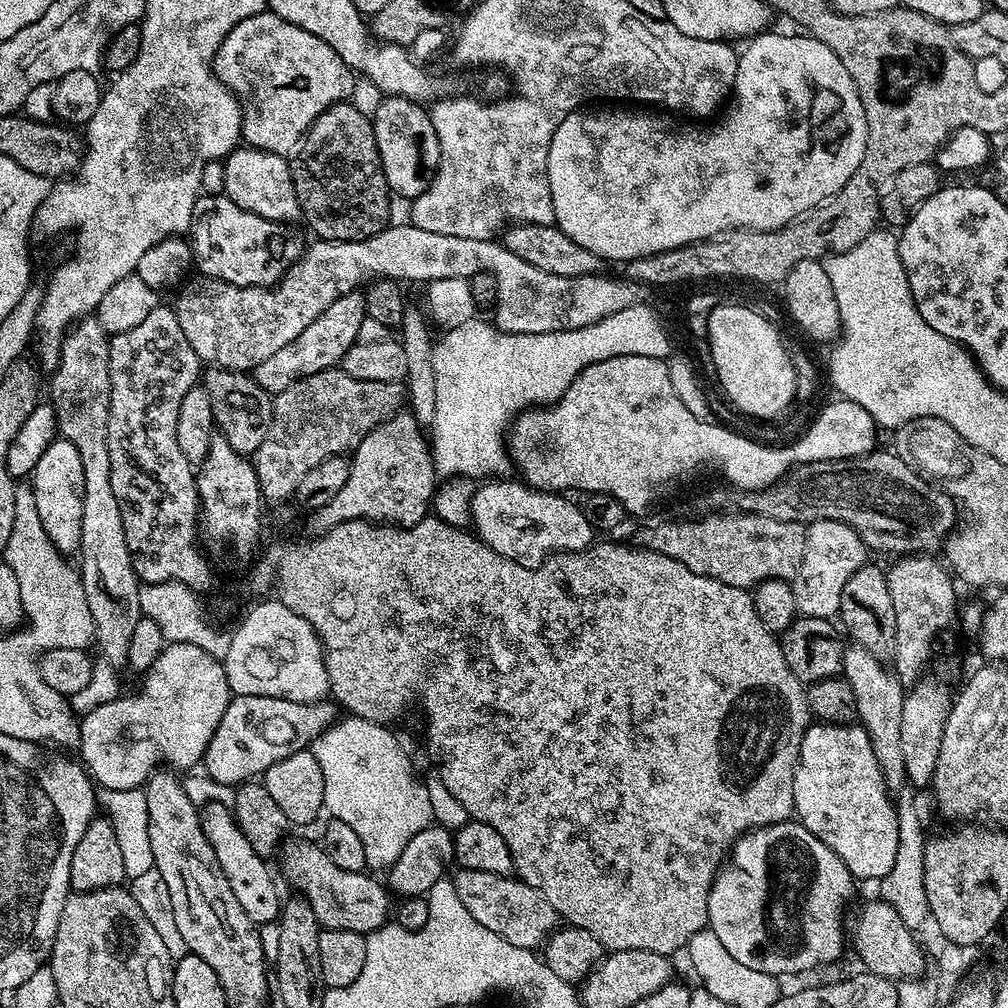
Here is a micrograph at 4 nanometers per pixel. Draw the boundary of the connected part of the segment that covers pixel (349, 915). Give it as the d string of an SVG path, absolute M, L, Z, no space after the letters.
M291 840L283 845L279 853L280 868L284 871L285 878L296 887L293 889L303 896L306 902L310 902L314 918L318 918L321 929L354 930L367 934L389 923L390 892L381 881L380 885L374 877L368 876L372 874L367 871L342 870L342 866L330 862L319 843Z

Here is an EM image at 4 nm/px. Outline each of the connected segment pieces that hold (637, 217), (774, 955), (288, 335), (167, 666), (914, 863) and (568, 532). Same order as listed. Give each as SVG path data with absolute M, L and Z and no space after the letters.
M765 30L759 36L751 37L748 44L739 53L738 74L732 87L730 103L726 111L719 117L720 124L713 128L699 128L699 123L683 124L675 120L675 115L665 114L660 110L645 110L640 106L584 106L562 118L558 130L554 130L554 138L550 138L550 154L548 155L548 177L550 178L550 198L554 202L554 218L556 227L567 236L574 238L578 246L586 246L586 250L594 250L605 262L612 260L637 260L643 256L653 256L666 250L681 248L687 244L696 244L699 240L711 240L734 228L753 228L754 230L774 230L784 228L800 219L812 209L836 196L846 182L850 182L850 174L858 170L858 162L862 162L862 154L866 153L866 113L862 99L855 89L854 79L846 74L846 66L821 40L813 36L783 36L780 32Z
M799 822L767 824L751 829L736 841L729 851L712 889L708 891L707 927L726 946L727 953L764 974L777 978L808 972L811 968L835 964L841 959L846 944L846 932L840 925L844 900L852 896L854 877L851 870L806 826Z
M411 222L395 224L365 240L313 239L313 244L311 241L305 247L304 253L288 267L281 280L271 286L243 288L203 274L197 275L197 280L189 279L179 289L180 297L174 303L174 311L190 346L194 346L205 365L247 373L266 362L270 354L282 350L286 342L294 342L294 338L298 338L298 334L302 334L302 330L306 330L306 326L310 326L310 322L314 322L314 318L318 318L318 314L322 314L322 310L326 310L330 302L338 302L338 298L357 291L373 277L397 282L404 282L404 279L431 282L444 278L468 279L474 274L489 272L494 282L498 282L498 327L503 332L514 334L578 330L594 322L602 322L602 318L610 318L610 314L618 314L618 310L626 310L649 299L649 289L637 280L614 280L609 274L562 278L562 274L549 274L547 270L538 270L538 266L530 266L530 262L518 258L518 254L514 254L496 238L454 238L454 234L434 234L434 230L422 230Z
M190 642L165 643L142 680L144 689L137 696L121 694L79 721L79 759L100 788L139 788L163 760L176 770L197 767L233 697L223 663Z
M906 786L896 798L898 824L897 857L888 874L878 882L879 897L890 904L908 928L918 930L929 921L929 903L925 890L925 842L928 839L917 808L914 806L915 791Z
M523 482L516 484L488 484L484 492L488 495L488 501L484 504L484 496L480 490L473 491L472 494L472 518L471 523L474 527L475 535L484 541L486 546L490 546L498 554L510 558L527 568L537 568L544 563L549 554L557 550L566 552L583 552L593 543L594 530L590 522L586 522L586 514L583 507L571 504L564 494L554 492L542 492L535 488L528 487Z

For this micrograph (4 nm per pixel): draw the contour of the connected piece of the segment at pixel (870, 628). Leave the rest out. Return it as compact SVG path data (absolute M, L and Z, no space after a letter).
M866 562L842 586L842 602L838 613L844 619L851 639L861 644L874 658L885 662L891 661L896 654L896 623L894 622L894 602L890 602L888 578L883 567Z

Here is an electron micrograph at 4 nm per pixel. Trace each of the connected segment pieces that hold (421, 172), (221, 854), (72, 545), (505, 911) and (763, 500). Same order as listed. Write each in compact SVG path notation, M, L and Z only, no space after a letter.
M387 96L381 101L376 112L373 111L372 121L383 172L393 193L412 200L428 188L440 165L437 131L434 130L431 113L419 101L401 96Z
M208 802L202 808L202 830L214 846L214 854L218 854L218 866L222 866L222 874L226 874L226 882L230 882L230 890L234 890L234 898L238 898L238 906L246 910L248 917L257 925L279 921L282 907L282 895L272 872L268 869L269 861L254 851L254 846L246 842L246 834L238 826L231 807L227 803Z
M66 439L53 440L46 454L38 458L38 466L34 466L30 487L34 494L34 506L38 506L38 518L42 518L42 526L50 542L61 554L75 553L79 549L85 486L86 477L82 474L82 457L78 450Z
M460 868L457 873L451 877L451 882L462 898L462 906L470 910L470 918L474 918L474 922L482 922L486 930L494 930L494 934L506 938L506 942L536 950L556 931L558 917L554 906L550 906L543 894L526 881L515 875L486 874L486 870Z
M873 450L866 456L852 456L848 460L819 460L813 464L798 464L781 480L759 492L744 492L739 511L753 512L782 522L810 525L817 520L841 520L864 540L864 547L876 552L892 554L936 554L954 527L954 501L943 488L933 486L915 472L895 451Z

